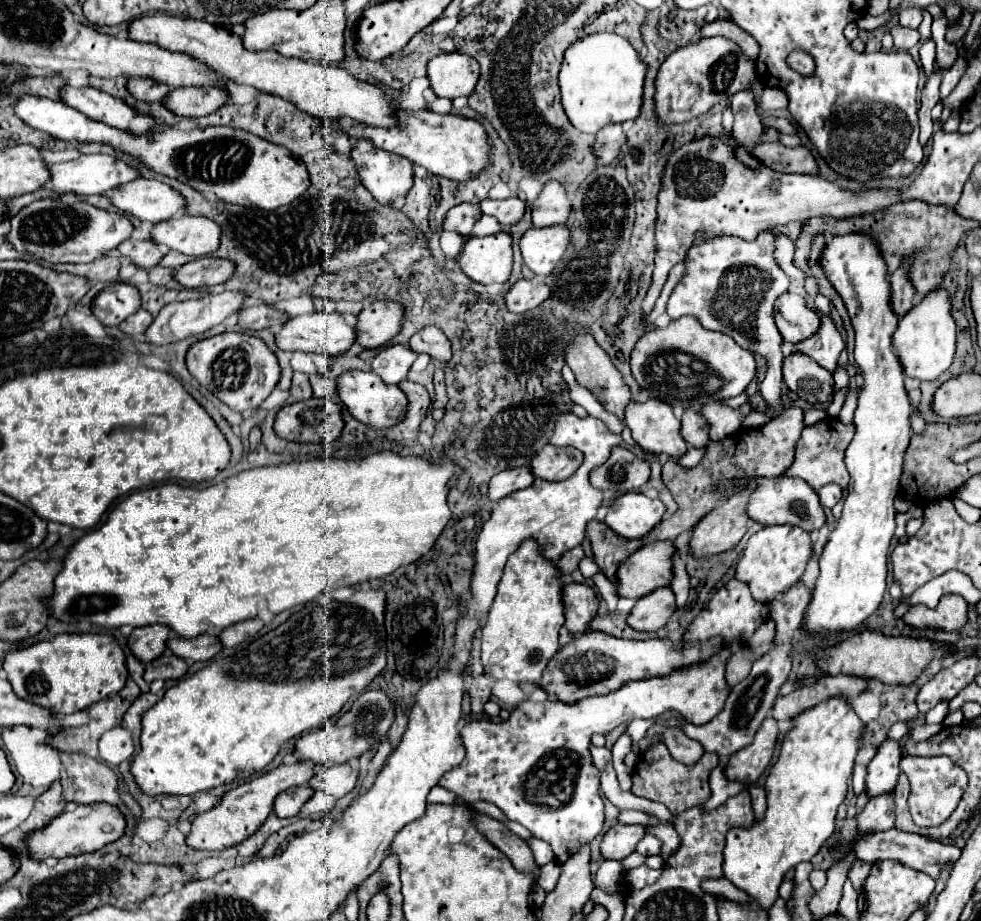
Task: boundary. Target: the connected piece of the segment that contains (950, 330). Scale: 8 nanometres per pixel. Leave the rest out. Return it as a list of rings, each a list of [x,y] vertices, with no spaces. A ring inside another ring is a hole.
[[[935,290],[923,296],[901,320],[893,334],[893,350],[903,366],[903,374],[917,380],[939,378],[953,362],[955,354],[955,320],[951,316],[951,296],[947,290]]]

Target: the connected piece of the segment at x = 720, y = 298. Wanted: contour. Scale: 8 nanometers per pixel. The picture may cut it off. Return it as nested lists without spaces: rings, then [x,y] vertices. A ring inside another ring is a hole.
[[[761,232],[751,242],[727,236],[713,240],[699,236],[697,244],[689,250],[685,262],[687,274],[675,286],[667,302],[669,318],[677,320],[687,314],[697,316],[705,328],[725,332],[727,336],[735,338],[735,342],[743,348],[765,356],[771,372],[767,372],[759,388],[771,412],[779,414],[783,410],[779,402],[783,384],[783,338],[773,320],[773,304],[789,288],[789,278],[781,272],[781,268],[777,268],[777,262],[773,260],[773,234]]]

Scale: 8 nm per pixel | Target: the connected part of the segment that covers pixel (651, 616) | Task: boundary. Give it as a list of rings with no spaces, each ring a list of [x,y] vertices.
[[[657,588],[637,600],[631,614],[627,616],[627,624],[633,630],[655,632],[667,624],[675,608],[675,594],[671,588]]]

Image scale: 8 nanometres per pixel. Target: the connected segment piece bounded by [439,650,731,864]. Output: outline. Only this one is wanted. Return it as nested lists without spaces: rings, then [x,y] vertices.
[[[729,650],[721,652],[709,660],[709,664],[701,664],[701,668],[685,668],[685,672],[673,672],[673,676],[663,678],[649,678],[639,682],[629,682],[625,688],[605,694],[605,696],[591,696],[579,700],[575,704],[565,704],[561,700],[545,700],[521,702],[509,716],[509,720],[493,722],[493,720],[477,720],[469,722],[461,728],[461,738],[467,748],[465,760],[441,776],[439,784],[451,792],[455,792],[465,804],[473,804],[477,800],[493,802],[501,808],[501,812],[509,818],[525,826],[535,838],[545,840],[557,858],[557,862],[565,862],[581,844],[591,842],[605,824],[605,806],[599,794],[599,776],[597,768],[589,760],[589,742],[593,734],[607,734],[619,724],[627,724],[635,718],[653,718],[667,710],[677,710],[683,714],[687,722],[705,724],[717,712],[721,712],[727,696],[729,686],[725,682],[725,662],[729,658]]]

